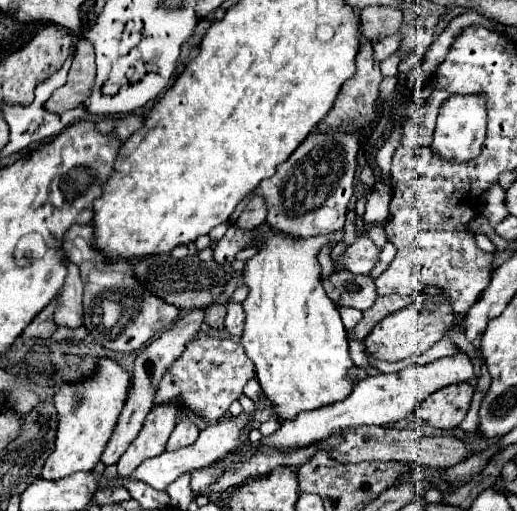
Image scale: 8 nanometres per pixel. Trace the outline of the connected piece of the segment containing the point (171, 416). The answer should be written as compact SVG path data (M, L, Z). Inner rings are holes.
M176 405L154 407L148 413L138 437L130 443L130 447L118 461L118 477L128 477L142 461L156 457L166 449L166 441L180 413L182 411Z

